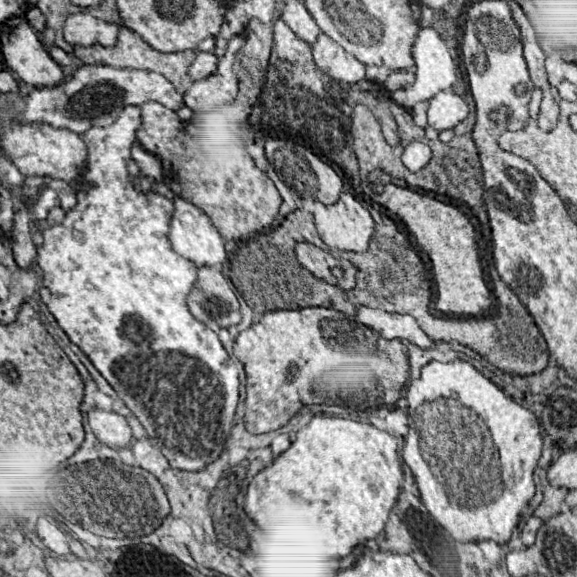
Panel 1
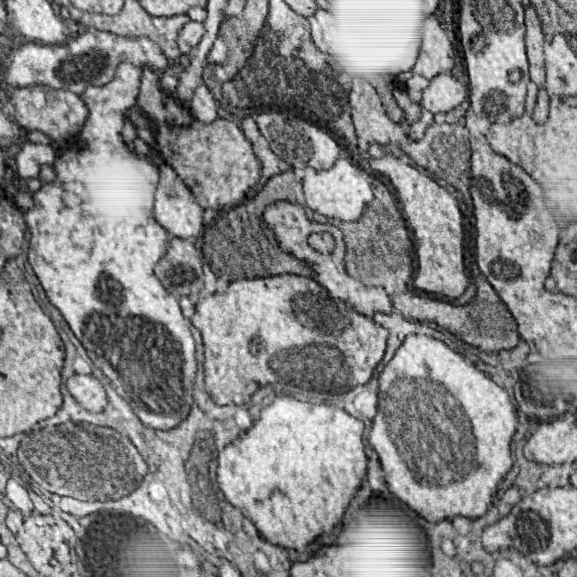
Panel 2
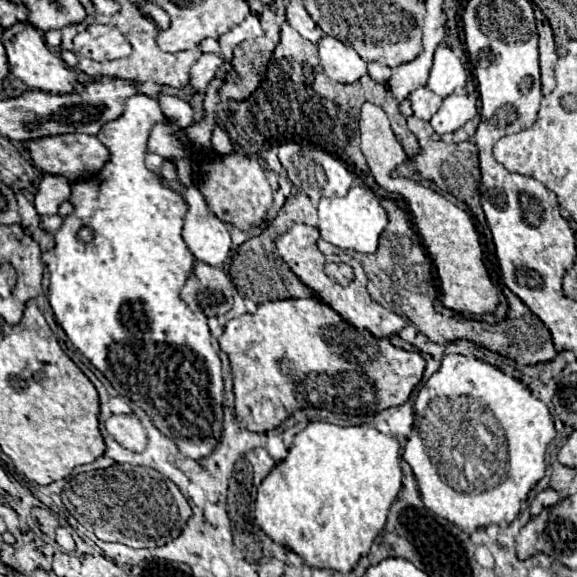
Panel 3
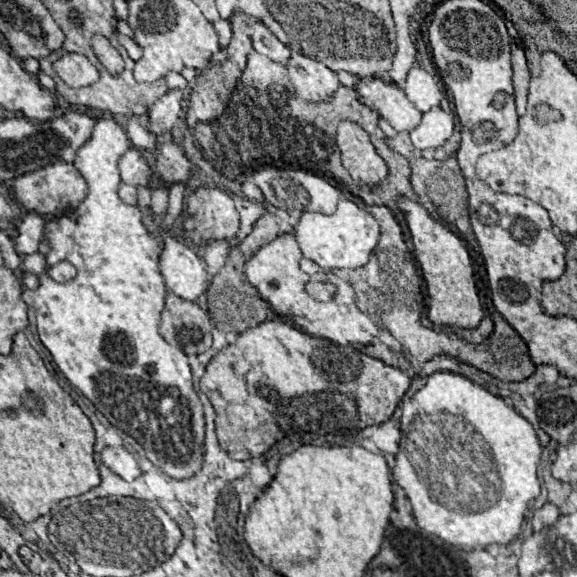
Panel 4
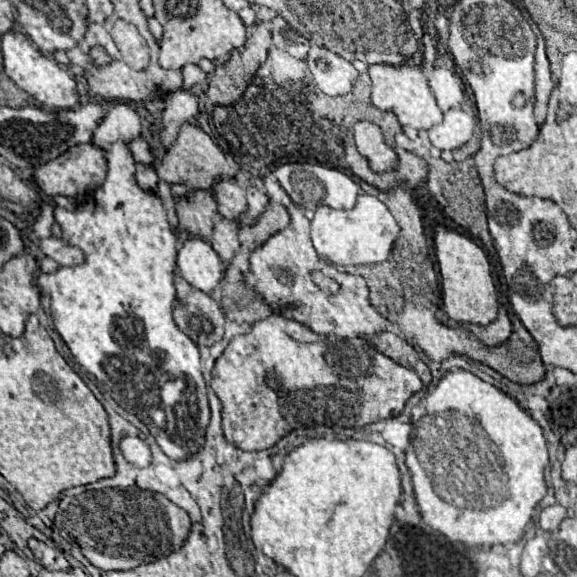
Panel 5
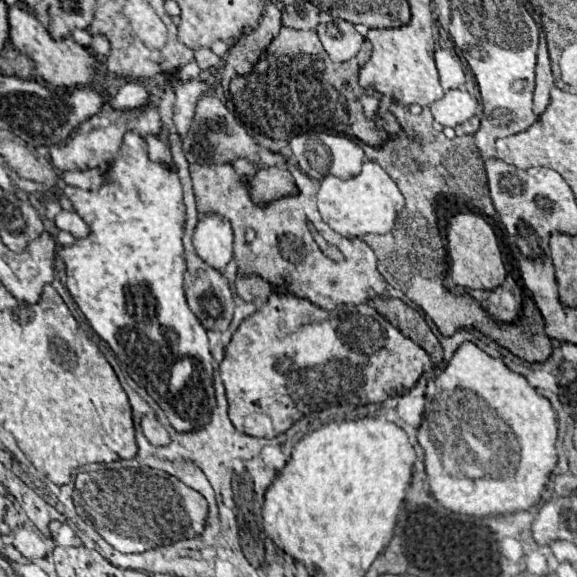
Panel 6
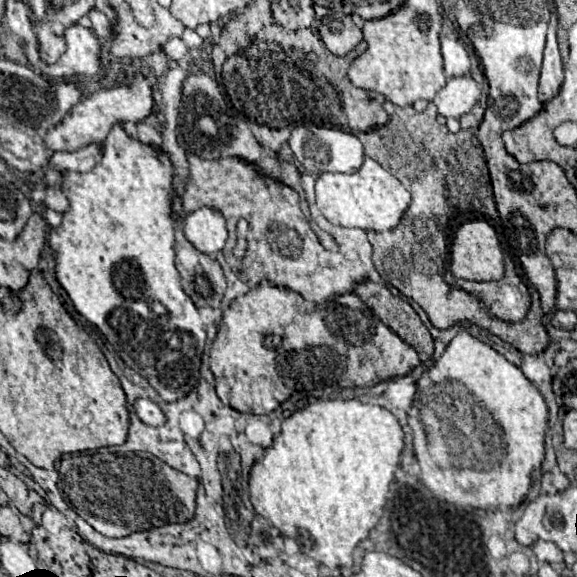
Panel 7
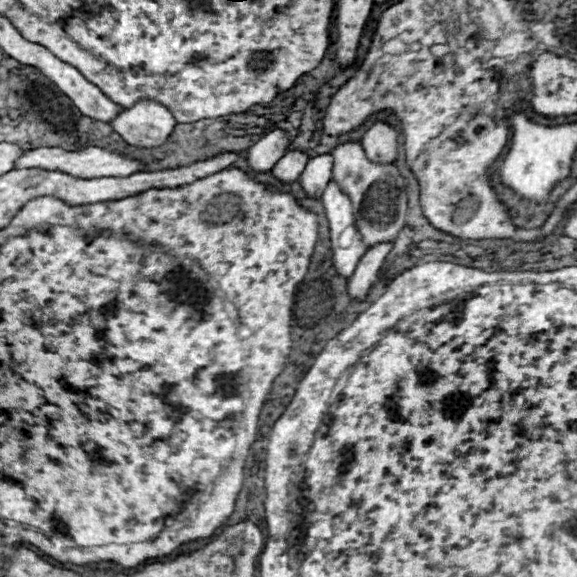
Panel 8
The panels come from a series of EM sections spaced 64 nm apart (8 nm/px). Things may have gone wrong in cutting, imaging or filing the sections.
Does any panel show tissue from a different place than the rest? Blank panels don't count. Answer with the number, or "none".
8

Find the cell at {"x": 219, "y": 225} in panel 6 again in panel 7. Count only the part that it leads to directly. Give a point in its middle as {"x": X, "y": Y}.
{"x": 206, "y": 228}

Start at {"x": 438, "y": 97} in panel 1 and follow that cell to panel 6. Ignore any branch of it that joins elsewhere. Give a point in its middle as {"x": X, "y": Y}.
{"x": 456, "y": 108}

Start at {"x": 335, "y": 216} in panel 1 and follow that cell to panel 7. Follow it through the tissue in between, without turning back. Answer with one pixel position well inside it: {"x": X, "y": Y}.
{"x": 371, "y": 199}

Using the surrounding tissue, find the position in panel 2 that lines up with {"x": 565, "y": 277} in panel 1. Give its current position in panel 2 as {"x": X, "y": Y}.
{"x": 537, "y": 272}

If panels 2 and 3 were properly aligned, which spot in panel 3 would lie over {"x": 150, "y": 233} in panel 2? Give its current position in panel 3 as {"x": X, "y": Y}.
{"x": 175, "y": 261}

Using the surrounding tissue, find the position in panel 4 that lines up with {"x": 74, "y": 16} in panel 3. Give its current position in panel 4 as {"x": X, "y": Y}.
{"x": 46, "y": 40}

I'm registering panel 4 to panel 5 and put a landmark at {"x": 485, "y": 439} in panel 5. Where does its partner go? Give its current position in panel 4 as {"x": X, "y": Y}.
{"x": 478, "y": 438}

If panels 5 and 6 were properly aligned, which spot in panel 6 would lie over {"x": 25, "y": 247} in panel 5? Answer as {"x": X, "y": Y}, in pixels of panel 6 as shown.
{"x": 38, "y": 226}

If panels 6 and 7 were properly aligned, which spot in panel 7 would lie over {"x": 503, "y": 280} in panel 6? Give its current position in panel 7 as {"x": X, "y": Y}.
{"x": 499, "y": 279}

